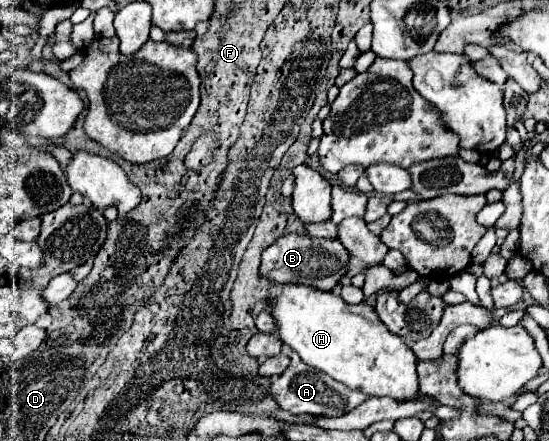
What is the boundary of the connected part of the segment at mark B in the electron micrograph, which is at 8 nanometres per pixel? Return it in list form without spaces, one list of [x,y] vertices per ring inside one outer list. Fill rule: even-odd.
[[[283,235],[273,245],[263,251],[261,277],[267,277],[273,283],[303,283],[317,289],[331,291],[347,275],[349,251],[337,239],[315,239],[309,235]]]

